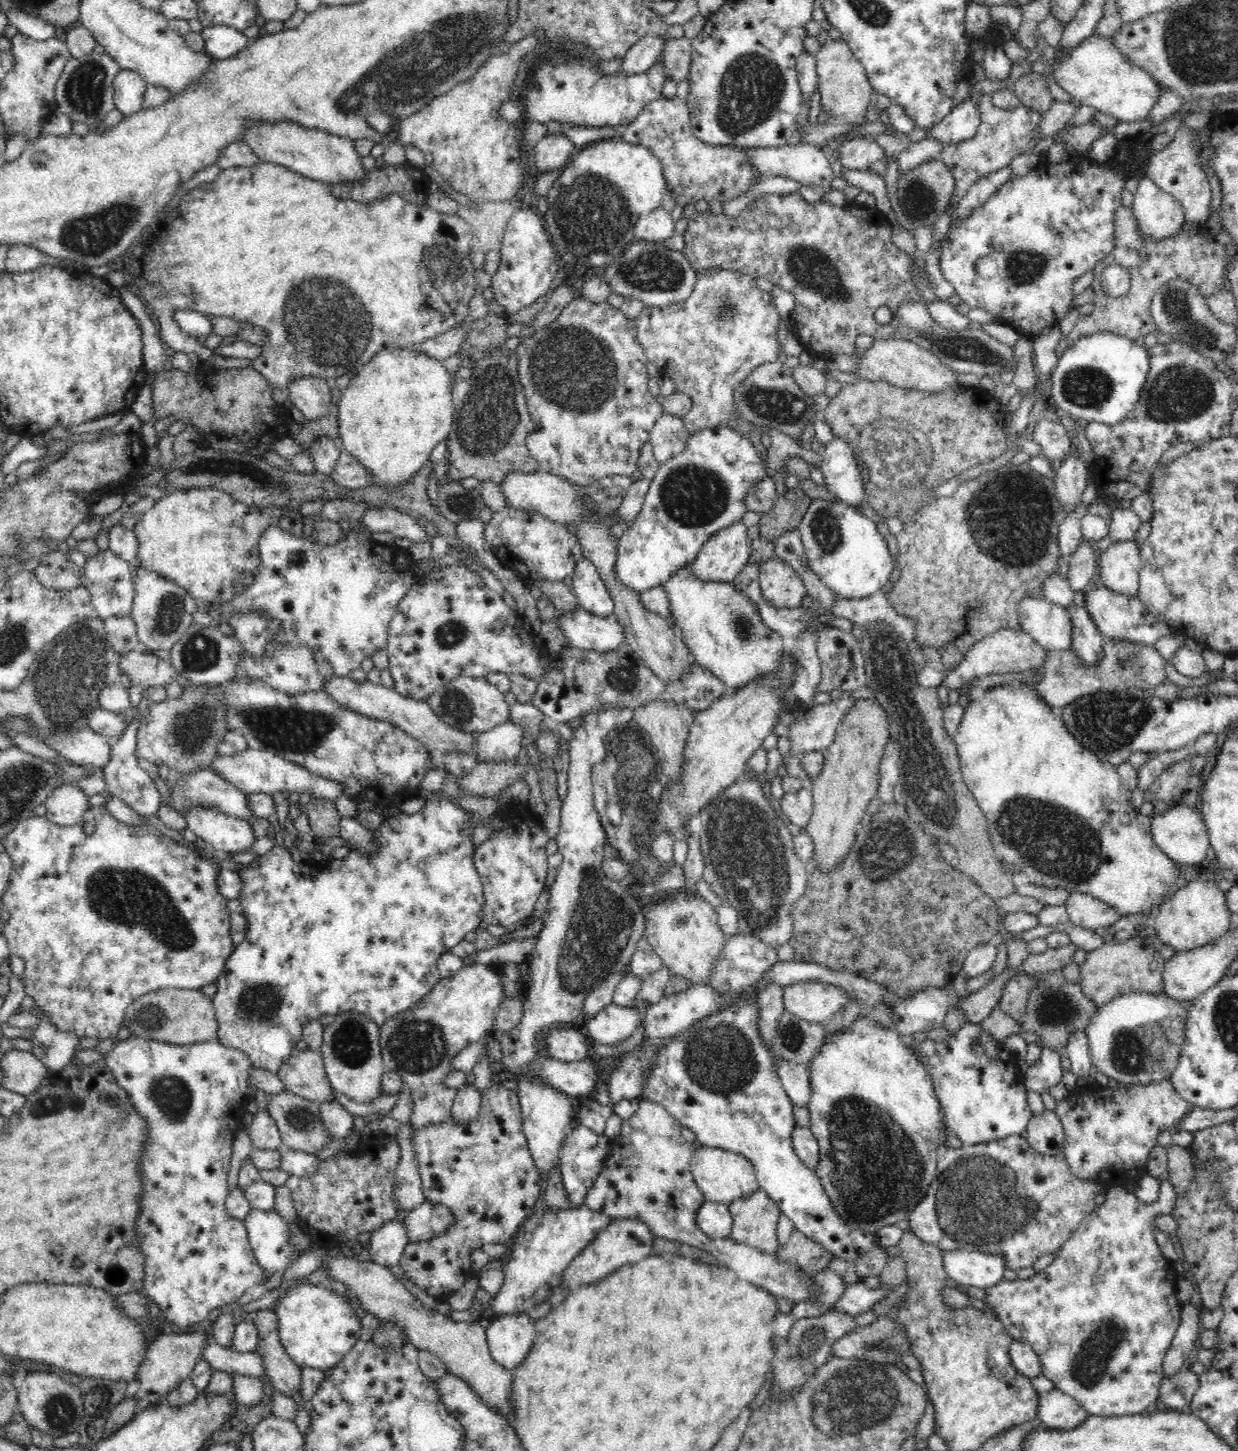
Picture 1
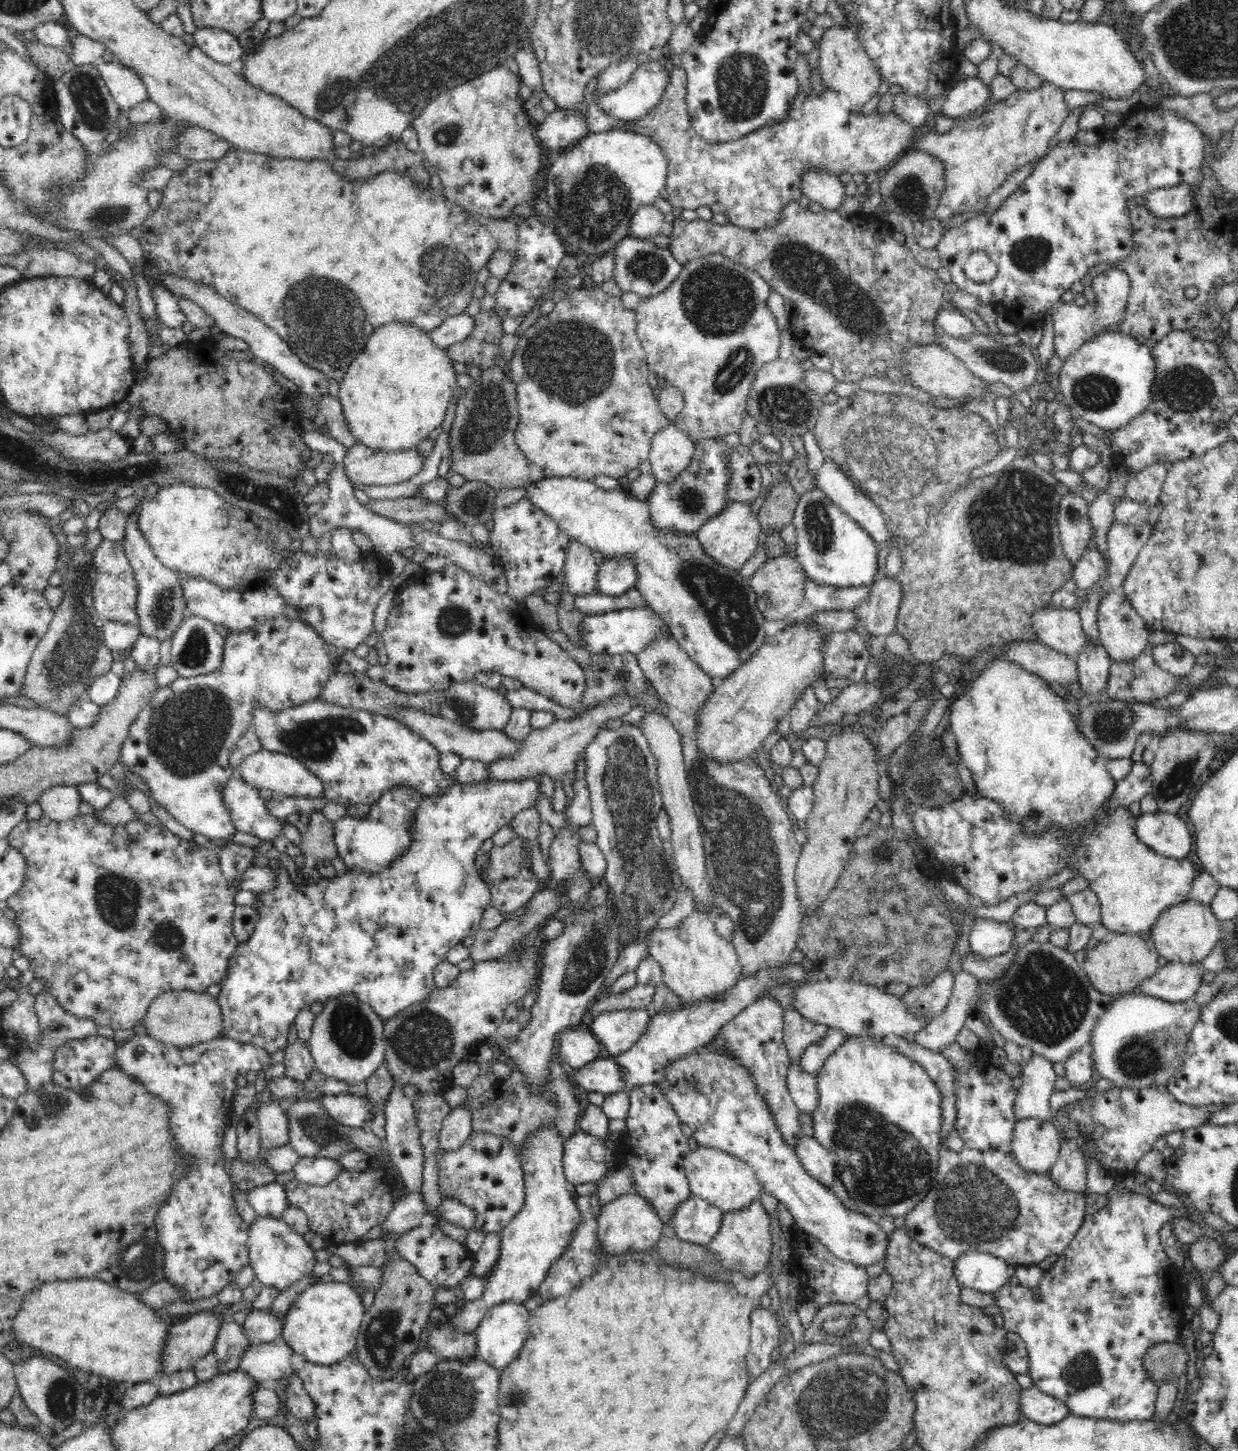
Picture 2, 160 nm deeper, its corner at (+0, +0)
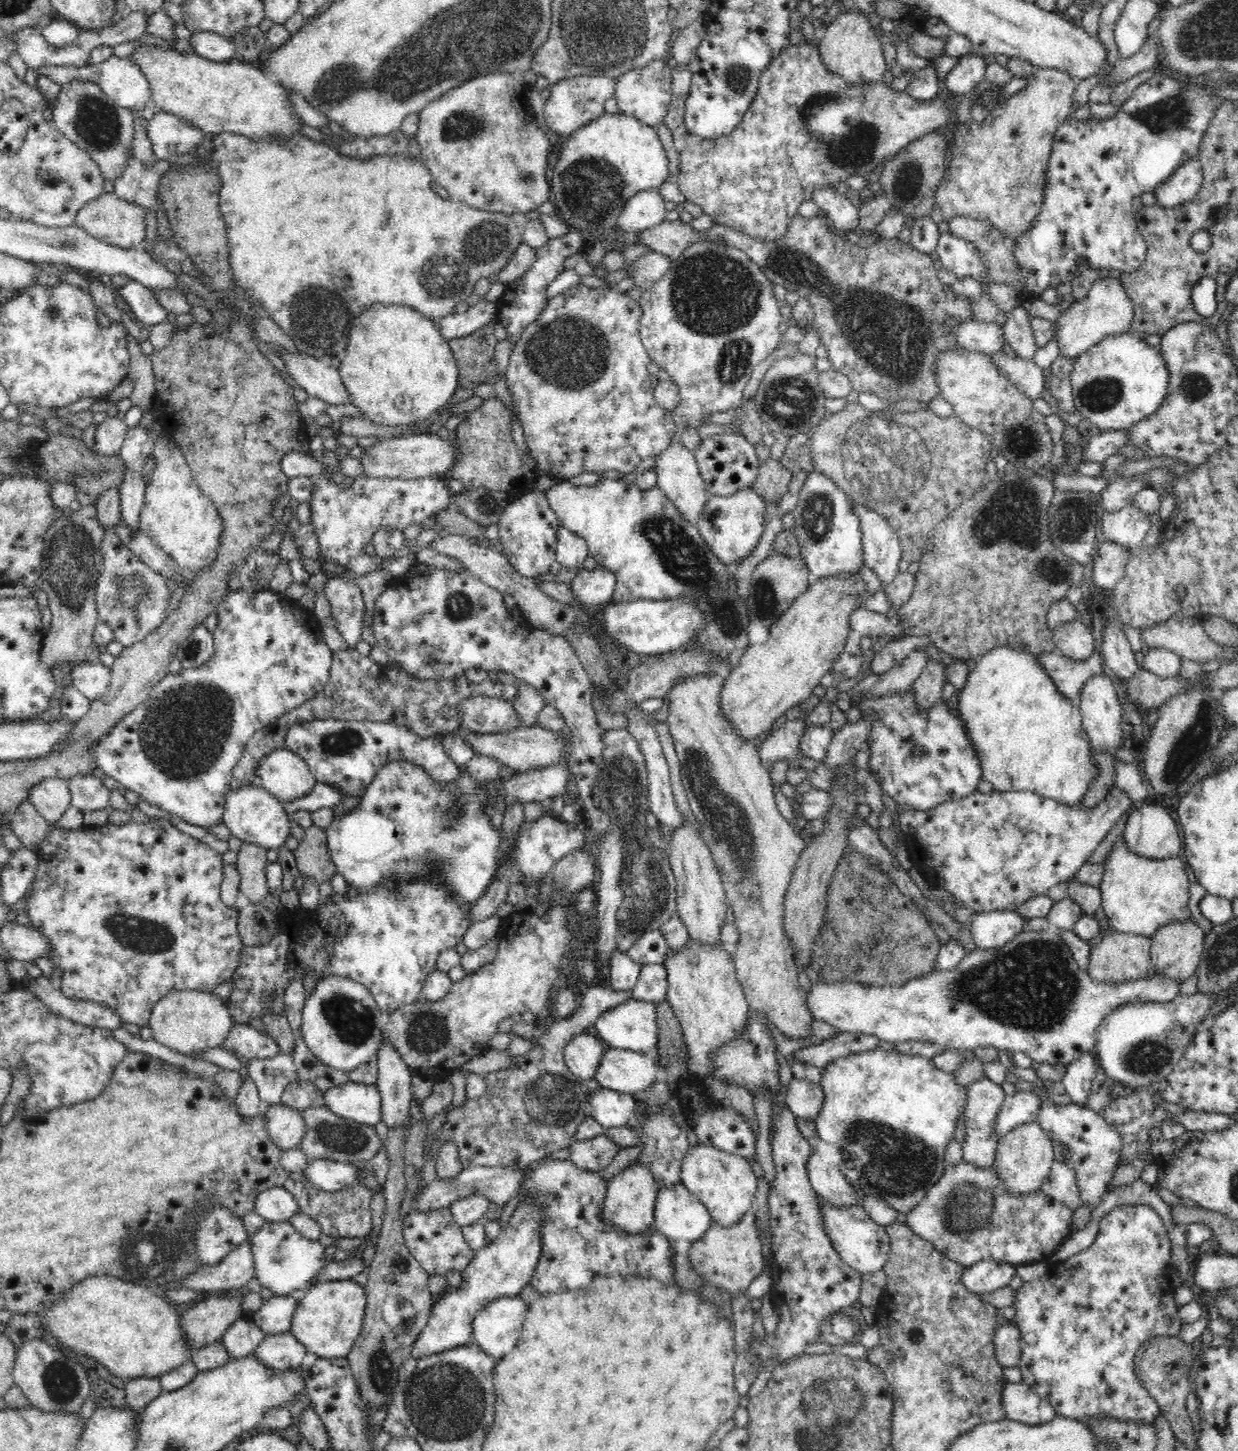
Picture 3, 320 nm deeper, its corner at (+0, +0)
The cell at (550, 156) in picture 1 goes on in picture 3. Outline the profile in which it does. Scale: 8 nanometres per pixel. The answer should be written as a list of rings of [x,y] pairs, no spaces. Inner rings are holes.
[[[575,76],[571,79],[556,81],[551,86],[551,93],[544,105],[544,116],[548,127],[568,138],[577,128],[600,116],[604,102],[612,97],[615,91],[616,78],[607,76]]]

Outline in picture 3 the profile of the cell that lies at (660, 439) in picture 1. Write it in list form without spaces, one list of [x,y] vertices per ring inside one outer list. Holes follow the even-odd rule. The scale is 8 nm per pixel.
[[[679,436],[672,440],[672,444],[655,457],[657,473],[657,486],[674,503],[678,512],[690,523],[696,525],[700,514],[709,499],[709,492],[705,488],[700,469],[696,464],[693,451],[690,451],[679,442]]]

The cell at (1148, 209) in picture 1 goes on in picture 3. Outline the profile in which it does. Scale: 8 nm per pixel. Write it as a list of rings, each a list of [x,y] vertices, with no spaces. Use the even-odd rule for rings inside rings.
[[[1199,155],[1188,159],[1180,168],[1168,177],[1156,188],[1155,194],[1158,198],[1158,205],[1165,208],[1174,208],[1180,204],[1186,204],[1198,194],[1202,186],[1204,175],[1202,174],[1202,163]]]

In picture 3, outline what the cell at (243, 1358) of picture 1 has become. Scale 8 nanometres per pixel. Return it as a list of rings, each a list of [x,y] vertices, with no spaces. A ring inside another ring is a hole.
[[[290,1331],[265,1335],[264,1340],[254,1350],[254,1355],[264,1362],[264,1365],[278,1370],[302,1368],[306,1353],[306,1347]]]

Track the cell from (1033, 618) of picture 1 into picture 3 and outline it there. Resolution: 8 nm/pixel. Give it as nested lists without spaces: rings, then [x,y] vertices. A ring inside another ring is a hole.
[[[1075,619],[1060,624],[1052,632],[1052,639],[1056,643],[1056,651],[1078,662],[1088,660],[1095,652],[1092,629]]]

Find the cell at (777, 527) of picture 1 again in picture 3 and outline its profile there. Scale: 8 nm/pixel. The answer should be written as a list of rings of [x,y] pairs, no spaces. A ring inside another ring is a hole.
[[[771,457],[760,461],[759,466],[758,476],[751,487],[766,501],[766,506],[774,501],[780,502],[788,492],[788,484],[793,475],[779,460]]]

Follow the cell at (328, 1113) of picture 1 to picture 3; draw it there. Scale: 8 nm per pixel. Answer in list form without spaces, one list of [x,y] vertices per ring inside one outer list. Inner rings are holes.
[[[350,1081],[325,1092],[325,1106],[334,1114],[374,1126],[382,1122],[382,1099],[375,1084]]]

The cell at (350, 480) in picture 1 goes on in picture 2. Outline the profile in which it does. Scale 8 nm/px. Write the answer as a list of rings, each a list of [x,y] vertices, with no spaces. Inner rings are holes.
[[[358,443],[348,448],[342,467],[352,484],[390,486],[418,475],[424,468],[424,460],[416,448],[382,452]]]

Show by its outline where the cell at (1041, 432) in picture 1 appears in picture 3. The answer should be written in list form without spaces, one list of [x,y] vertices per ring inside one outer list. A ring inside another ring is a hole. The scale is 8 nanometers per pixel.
[[[1060,355],[1051,366],[1051,380],[1049,381],[1049,392],[1056,398],[1059,409],[1066,412],[1075,412],[1077,408],[1072,396],[1072,368],[1074,368],[1075,358]]]

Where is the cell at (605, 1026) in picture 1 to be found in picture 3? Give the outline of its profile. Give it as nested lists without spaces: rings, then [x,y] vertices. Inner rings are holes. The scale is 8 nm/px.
[[[626,999],[614,1005],[595,1020],[594,1028],[605,1046],[641,1052],[656,1058],[658,1044],[658,1023],[656,1023],[656,1004],[638,999]]]

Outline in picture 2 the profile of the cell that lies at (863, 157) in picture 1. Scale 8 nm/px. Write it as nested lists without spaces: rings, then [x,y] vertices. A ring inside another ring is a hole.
[[[675,65],[669,72],[669,83],[662,102],[648,116],[634,121],[634,127],[628,131],[648,135],[650,140],[660,145],[668,159],[668,178],[661,198],[668,201],[672,207],[693,211],[700,207],[708,207],[712,213],[726,215],[730,223],[736,227],[766,231],[779,224],[786,204],[798,201],[803,195],[800,176],[804,170],[817,168],[838,177],[844,172],[852,175],[881,173],[907,151],[906,144],[914,140],[918,132],[927,130],[928,124],[914,129],[908,121],[896,115],[893,108],[884,115],[878,113],[878,109],[870,114],[856,114],[847,107],[837,91],[826,87],[824,82],[821,86],[820,94],[816,94],[812,89],[808,90],[810,94],[805,94],[802,88],[798,89],[795,99],[789,104],[787,115],[782,120],[762,125],[738,140],[709,143],[700,138],[692,128],[687,111],[687,74],[682,65]]]

